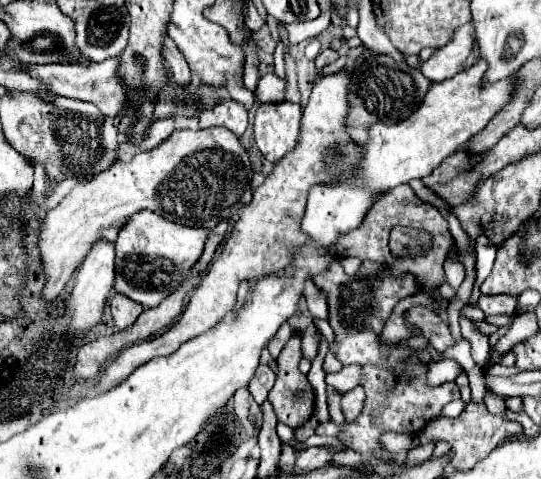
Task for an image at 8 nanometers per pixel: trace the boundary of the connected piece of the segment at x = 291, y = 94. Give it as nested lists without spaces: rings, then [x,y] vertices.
[[[288,50],[284,53],[284,63],[286,63],[286,93],[284,93],[284,99],[292,101],[292,103],[300,103],[300,91],[298,91],[298,85],[296,85],[296,61]]]

